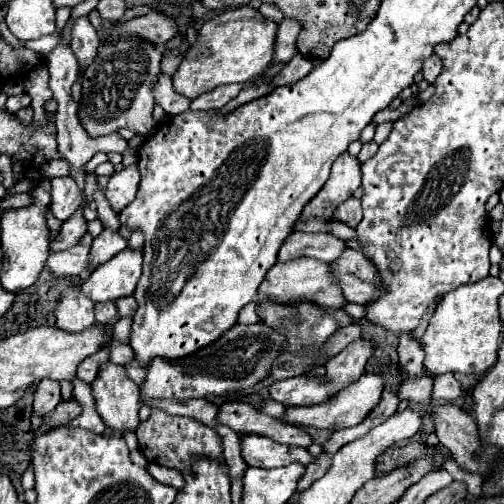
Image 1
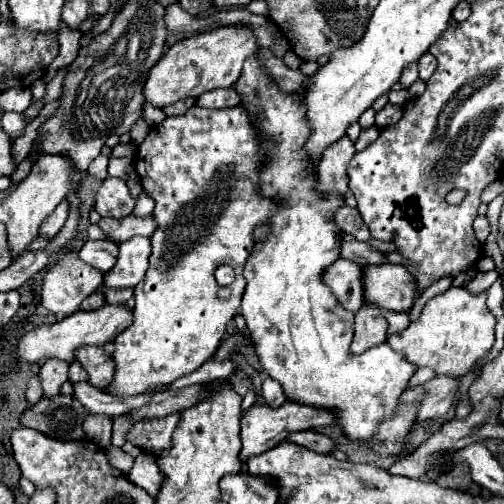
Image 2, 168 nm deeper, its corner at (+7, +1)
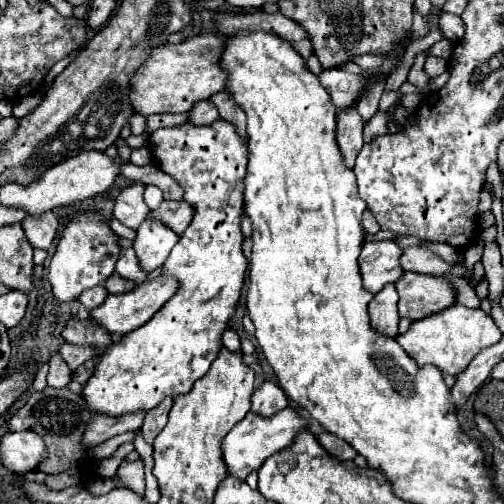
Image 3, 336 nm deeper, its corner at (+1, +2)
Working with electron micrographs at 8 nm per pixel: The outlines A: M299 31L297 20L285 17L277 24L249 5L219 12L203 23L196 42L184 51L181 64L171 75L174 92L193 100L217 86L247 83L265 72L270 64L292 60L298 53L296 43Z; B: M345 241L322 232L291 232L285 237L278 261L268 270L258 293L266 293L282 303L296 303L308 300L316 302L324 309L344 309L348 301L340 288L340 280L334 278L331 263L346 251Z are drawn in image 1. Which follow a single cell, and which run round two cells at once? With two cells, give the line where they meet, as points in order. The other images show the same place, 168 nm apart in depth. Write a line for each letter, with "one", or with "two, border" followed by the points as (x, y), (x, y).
A: two, border (278, 24), (276, 26), (274, 46), (270, 59), (271, 63)
B: two, border (278, 261), (309, 256), (317, 257), (322, 261), (330, 263)

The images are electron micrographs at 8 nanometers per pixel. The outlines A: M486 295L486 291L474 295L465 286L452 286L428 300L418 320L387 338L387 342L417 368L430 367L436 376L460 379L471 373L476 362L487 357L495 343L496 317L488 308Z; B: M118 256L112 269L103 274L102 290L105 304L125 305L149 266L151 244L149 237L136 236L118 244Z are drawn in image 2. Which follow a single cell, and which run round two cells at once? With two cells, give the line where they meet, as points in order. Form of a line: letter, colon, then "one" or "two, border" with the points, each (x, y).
A: one
B: two, border (102, 287), (117, 288), (132, 288)

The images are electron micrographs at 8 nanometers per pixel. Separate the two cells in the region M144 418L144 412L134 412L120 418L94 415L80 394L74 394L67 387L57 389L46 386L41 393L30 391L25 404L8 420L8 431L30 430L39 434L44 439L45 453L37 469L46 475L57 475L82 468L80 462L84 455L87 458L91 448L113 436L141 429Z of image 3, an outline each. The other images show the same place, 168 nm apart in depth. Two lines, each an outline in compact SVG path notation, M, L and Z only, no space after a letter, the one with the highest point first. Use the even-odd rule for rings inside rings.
M46 386L42 392L30 391L27 401L8 420L9 432L36 432L44 439L45 453L37 469L46 475L66 473L67 470L82 468L82 458L88 452L81 446L81 439L90 419L94 417L86 401L80 394L74 394L67 387L52 388Z
M144 412L126 414L126 416L120 416L120 418L94 415L87 425L85 434L83 434L81 446L85 447L85 451L88 452L91 448L99 446L103 441L109 440L113 436L132 432L138 430L138 428L141 429L144 418Z

